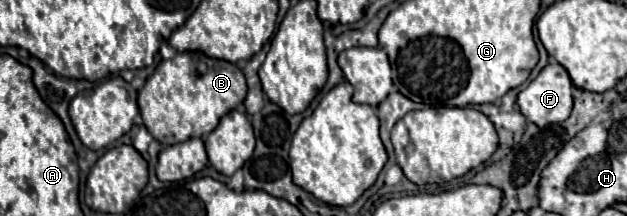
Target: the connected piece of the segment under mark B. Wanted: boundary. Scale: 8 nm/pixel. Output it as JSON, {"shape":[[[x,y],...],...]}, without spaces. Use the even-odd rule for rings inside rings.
{"shape":[[[186,51],[156,67],[138,93],[138,107],[150,135],[162,145],[176,145],[190,137],[208,135],[226,113],[244,101],[246,91],[246,79],[234,63]]]}

